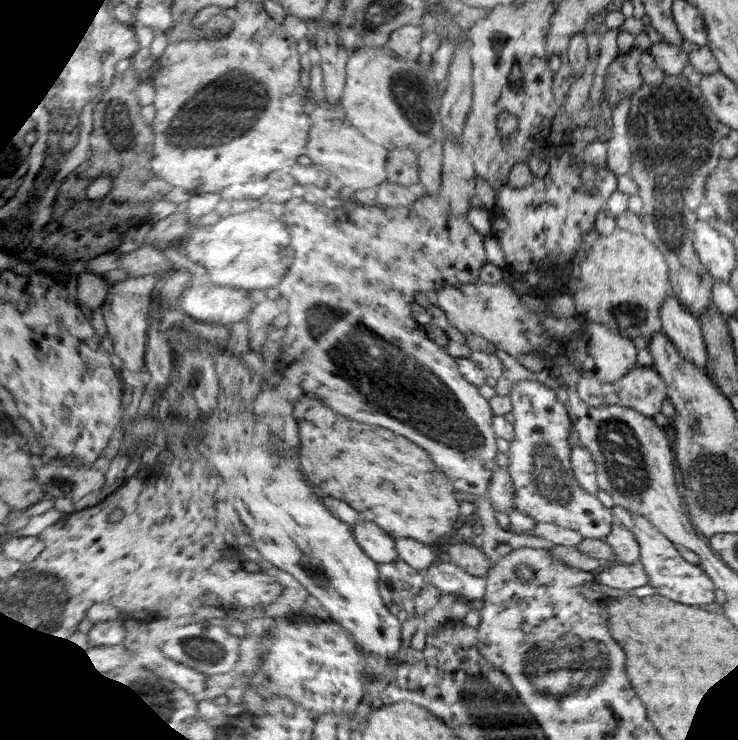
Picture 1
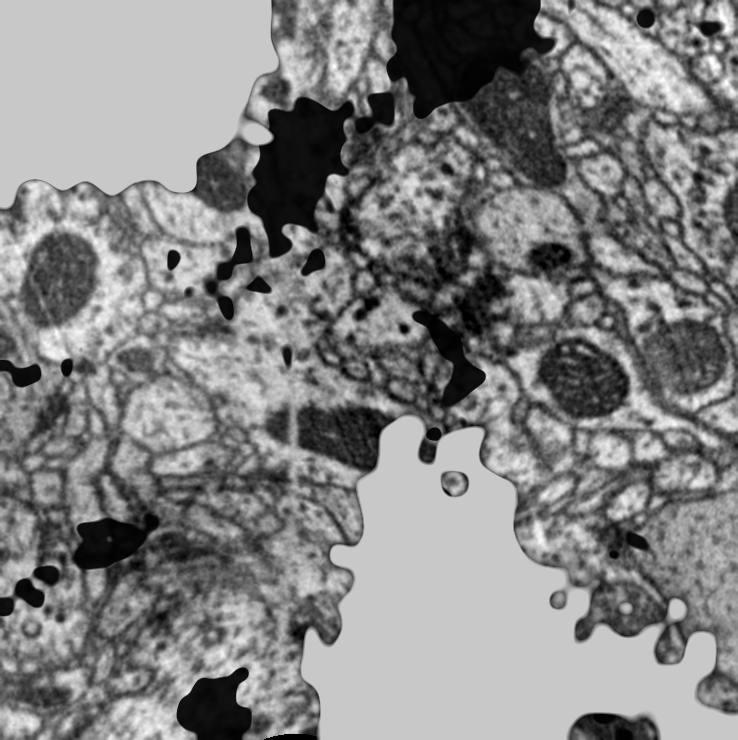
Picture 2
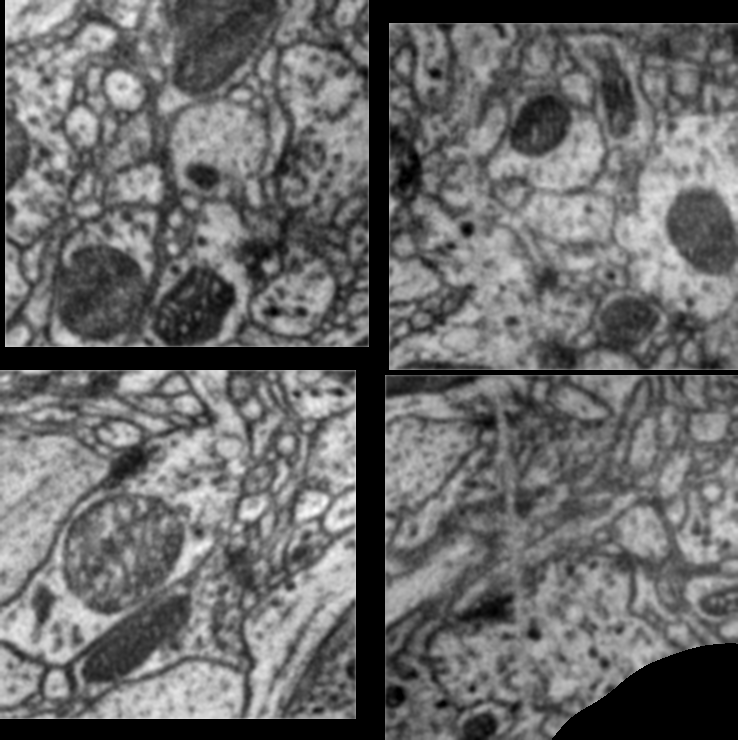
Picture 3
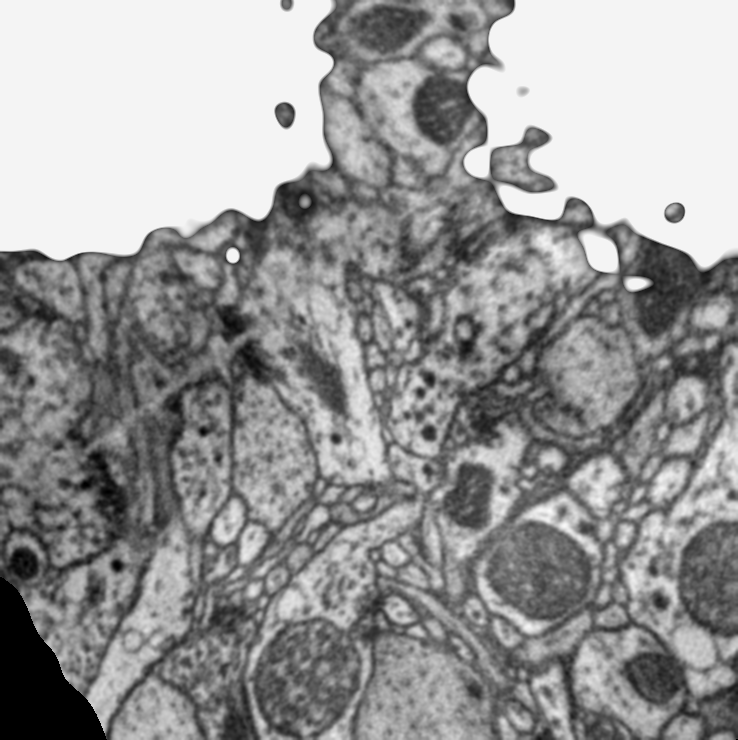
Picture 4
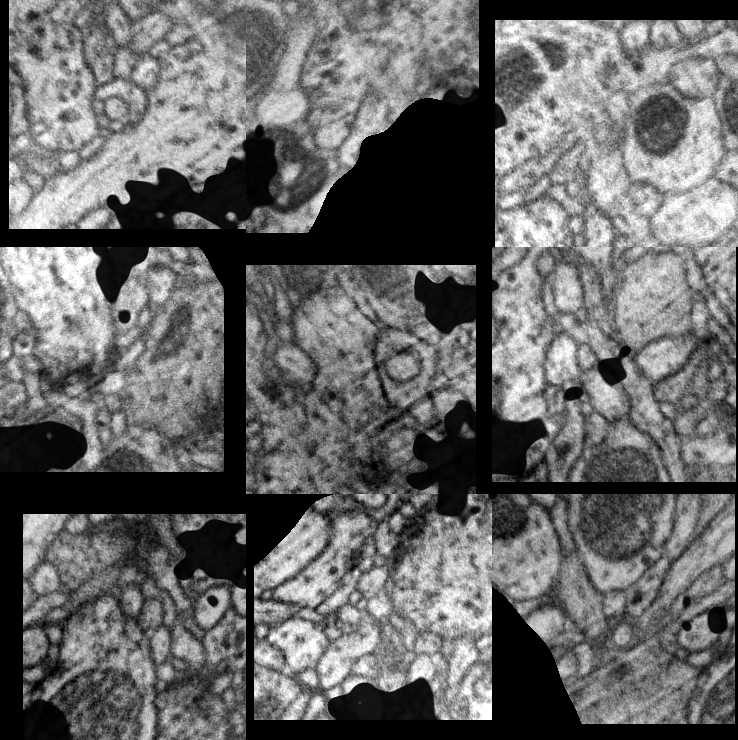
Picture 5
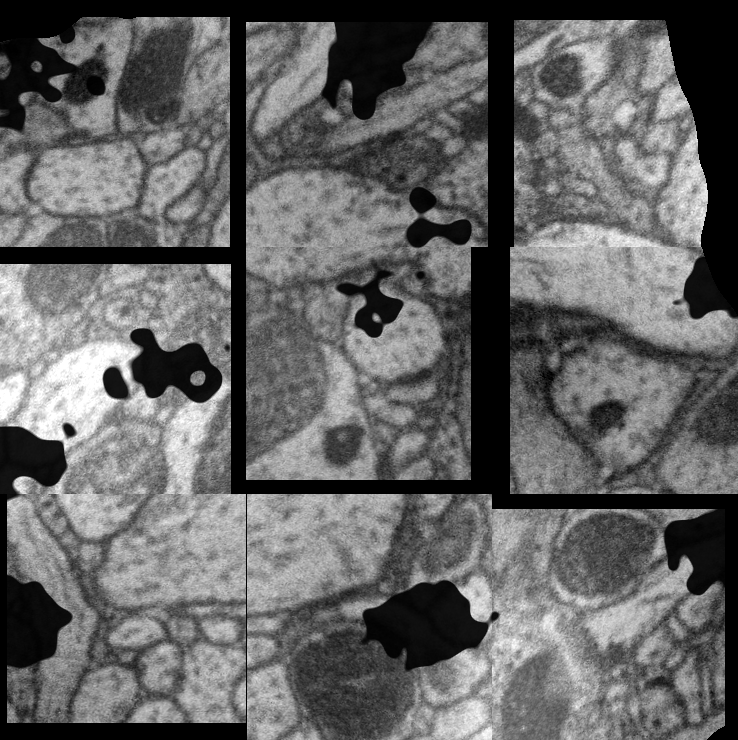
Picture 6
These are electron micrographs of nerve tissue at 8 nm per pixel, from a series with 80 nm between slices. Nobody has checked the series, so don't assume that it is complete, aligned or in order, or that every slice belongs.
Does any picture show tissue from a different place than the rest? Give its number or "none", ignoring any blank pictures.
6

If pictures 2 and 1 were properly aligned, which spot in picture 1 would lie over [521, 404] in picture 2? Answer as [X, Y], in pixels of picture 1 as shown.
[570, 447]

